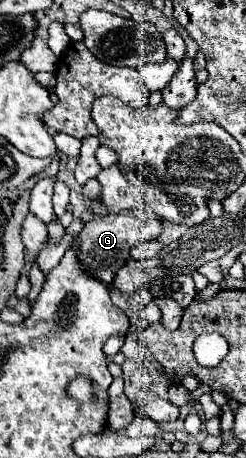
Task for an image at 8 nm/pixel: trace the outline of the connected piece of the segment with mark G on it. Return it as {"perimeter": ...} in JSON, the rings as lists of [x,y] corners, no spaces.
{"perimeter":[[[137,209],[137,211],[127,211],[127,213],[111,213],[107,217],[101,219],[93,219],[89,223],[85,223],[83,231],[79,233],[79,259],[83,261],[83,267],[87,269],[87,273],[91,273],[93,277],[101,279],[105,285],[109,285],[115,277],[115,273],[125,265],[125,261],[131,255],[133,245],[141,243],[141,241],[151,241],[157,239],[163,231],[161,225],[161,217],[157,217],[151,211],[145,209]]]}

